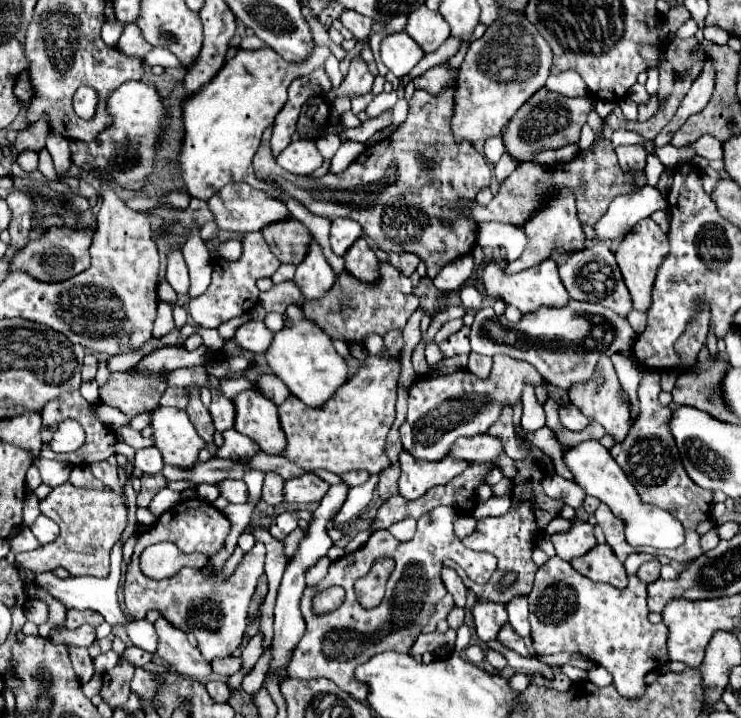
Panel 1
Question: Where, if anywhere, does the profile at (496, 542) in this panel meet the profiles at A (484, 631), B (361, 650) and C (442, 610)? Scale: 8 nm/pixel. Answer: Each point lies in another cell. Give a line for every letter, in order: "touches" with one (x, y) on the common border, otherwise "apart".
A: touches (491, 602)
B: touches (466, 572)
C: apart

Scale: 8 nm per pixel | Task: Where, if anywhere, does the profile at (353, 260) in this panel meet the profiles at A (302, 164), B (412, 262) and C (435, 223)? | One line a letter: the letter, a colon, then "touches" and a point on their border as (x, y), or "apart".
A: apart
B: apart
C: touches (369, 242)

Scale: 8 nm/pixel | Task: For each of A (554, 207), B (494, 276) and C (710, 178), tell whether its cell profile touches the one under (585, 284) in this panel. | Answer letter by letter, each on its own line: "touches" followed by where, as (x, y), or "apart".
A: touches (577, 252)
B: touches (562, 281)
C: apart

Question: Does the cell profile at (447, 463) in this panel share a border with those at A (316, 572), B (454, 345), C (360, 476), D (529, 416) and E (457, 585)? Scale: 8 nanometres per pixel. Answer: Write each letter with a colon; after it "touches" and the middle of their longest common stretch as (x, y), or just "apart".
A: apart
B: apart
C: apart
D: apart
E: apart

